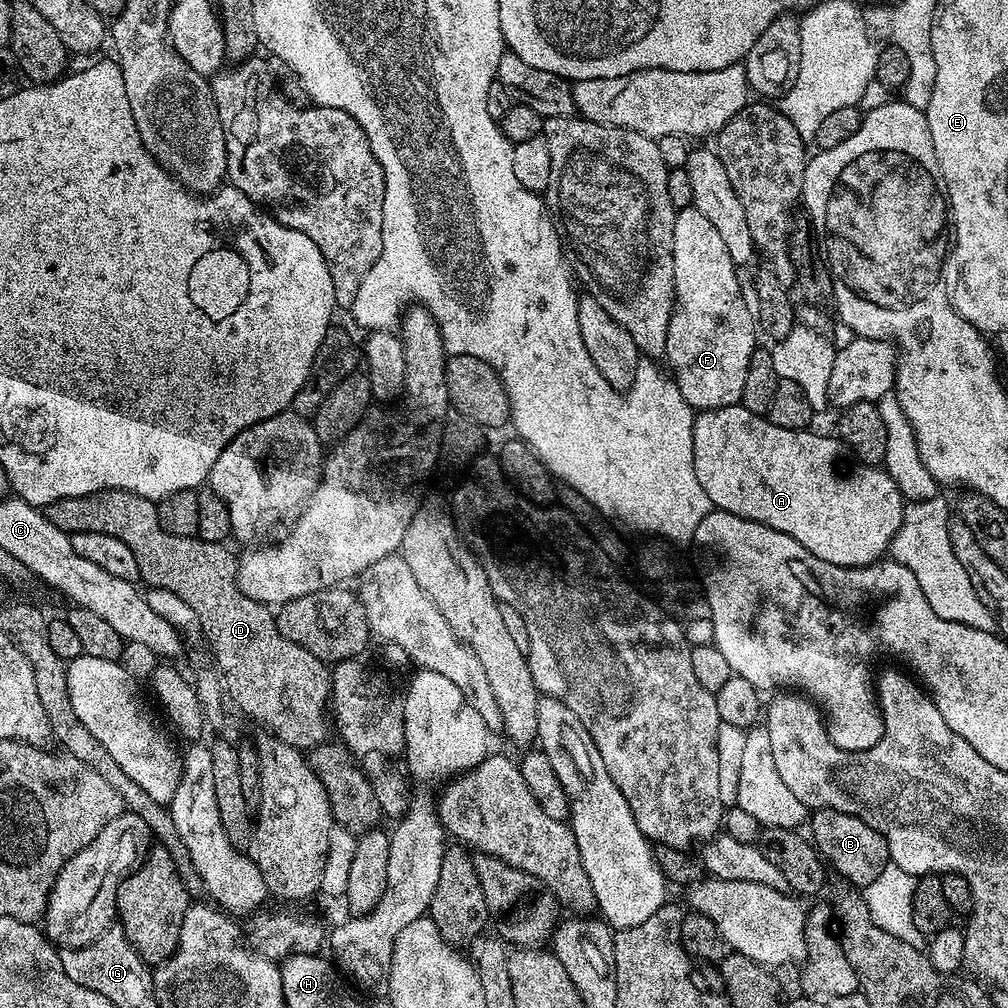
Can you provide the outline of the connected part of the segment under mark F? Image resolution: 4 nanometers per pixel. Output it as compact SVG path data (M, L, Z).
M681 208L674 218L674 307L672 317L668 323L666 330L666 346L664 347L663 359L668 360L667 367L670 369L671 375L674 377L678 390L682 390L682 398L686 398L686 402L693 410L703 410L705 408L721 408L722 406L730 406L731 404L739 404L742 398L742 385L746 383L746 370L750 370L750 358L756 353L758 347L758 324L754 319L753 309L744 301L744 292L740 289L740 280L736 277L738 265L730 258L730 253L726 250L726 246L722 243L722 238L718 235L718 230L714 230L714 226L701 212L696 208Z

